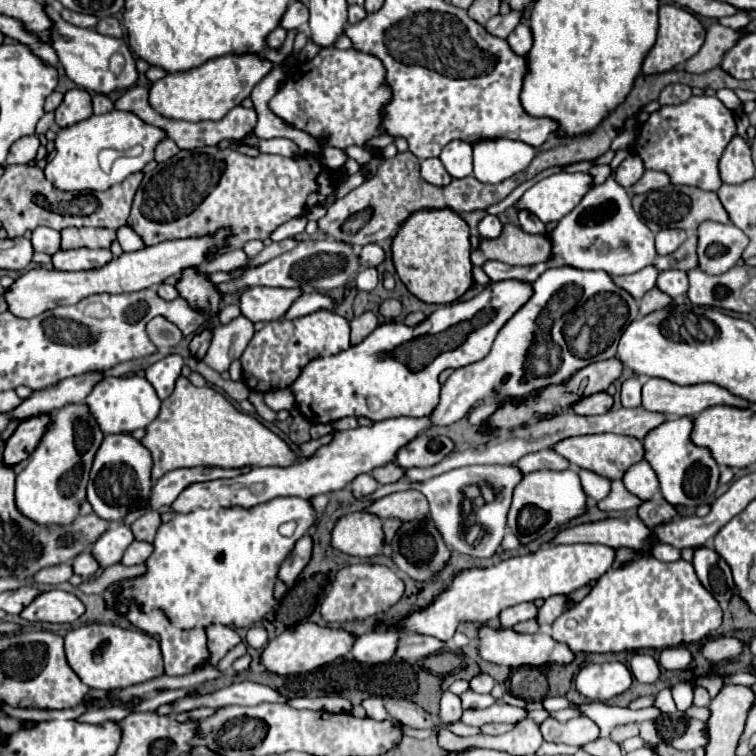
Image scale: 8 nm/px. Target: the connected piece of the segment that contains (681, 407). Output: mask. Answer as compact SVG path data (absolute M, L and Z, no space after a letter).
M648 378L648 382L642 386L642 408L652 412L662 412L668 416L696 416L702 410L718 404L730 404L738 408L748 408L750 404L744 398L738 398L730 394L726 388L716 384L694 384L694 386L680 386L664 378Z

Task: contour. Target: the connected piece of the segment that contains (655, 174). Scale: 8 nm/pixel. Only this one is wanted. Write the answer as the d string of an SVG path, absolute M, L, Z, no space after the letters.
M646 170L644 176L634 184L634 194L644 194L662 186L670 184L670 176L666 172L658 172L658 170Z

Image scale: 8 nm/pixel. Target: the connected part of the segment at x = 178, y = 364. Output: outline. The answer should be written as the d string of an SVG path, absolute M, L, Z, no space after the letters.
M170 354L146 368L146 380L154 386L160 400L164 400L172 394L182 366L184 366L184 358L178 354Z

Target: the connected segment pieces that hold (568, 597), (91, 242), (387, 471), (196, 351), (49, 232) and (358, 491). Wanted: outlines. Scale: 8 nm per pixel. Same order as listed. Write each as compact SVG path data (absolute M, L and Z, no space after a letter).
M582 586L570 594L556 594L556 596L550 596L544 600L544 604L538 608L538 624L552 624L564 610L568 604L578 604L580 600L584 600L588 596L592 588L590 586Z
M64 228L62 250L72 248L110 248L116 240L116 232L110 228Z
M392 462L392 464L386 464L384 468L376 468L372 472L372 476L380 484L392 484L392 482L398 482L400 478L404 478L404 468L400 468L396 462Z
M202 330L200 334L196 334L190 342L190 352L192 356L196 356L198 360L204 358L206 350L208 350L208 344L210 344L210 330Z
M40 226L32 232L32 246L36 252L44 252L44 254L54 254L60 250L60 232Z
M368 474L368 476L358 476L350 486L352 486L352 494L354 494L356 498L360 498L360 496L370 496L370 494L374 494L376 488L378 488L378 482Z

